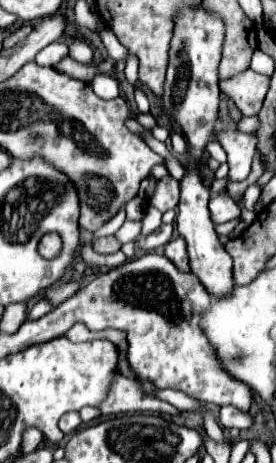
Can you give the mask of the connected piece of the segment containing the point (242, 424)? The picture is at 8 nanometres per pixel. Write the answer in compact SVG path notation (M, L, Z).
M224 406L220 410L220 424L224 428L236 428L236 430L248 430L254 424L254 418L250 412L242 412L234 406Z

